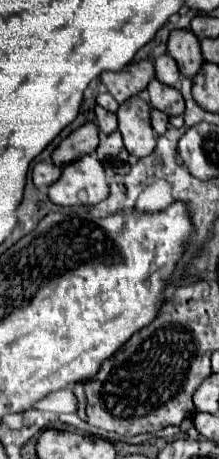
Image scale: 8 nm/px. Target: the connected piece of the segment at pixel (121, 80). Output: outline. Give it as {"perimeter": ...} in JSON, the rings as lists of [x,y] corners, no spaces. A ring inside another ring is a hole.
{"perimeter":[[[150,60],[132,62],[118,72],[104,72],[100,76],[116,102],[126,102],[130,96],[142,92],[148,86],[150,78],[154,78],[154,64]]]}

